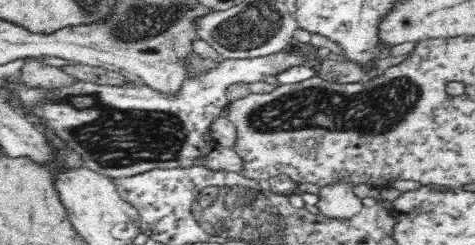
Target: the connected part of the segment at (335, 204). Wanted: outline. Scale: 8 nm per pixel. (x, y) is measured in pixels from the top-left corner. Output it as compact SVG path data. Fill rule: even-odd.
M335 180L319 189L319 212L329 218L351 218L362 208L361 198L353 193L353 182Z

